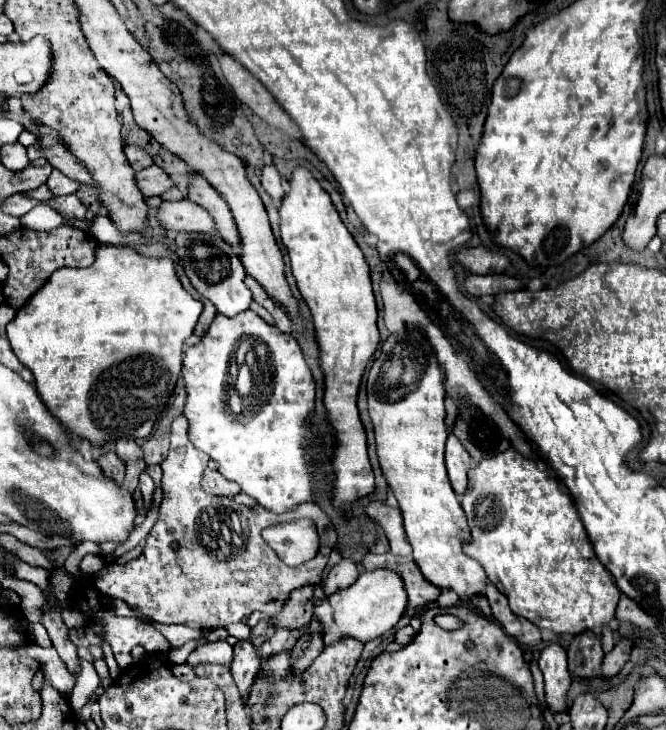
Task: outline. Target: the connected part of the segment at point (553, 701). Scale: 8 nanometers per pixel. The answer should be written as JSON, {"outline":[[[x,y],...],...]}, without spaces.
{"outline":[[[549,644],[541,650],[539,668],[545,678],[545,698],[549,710],[565,712],[565,694],[571,684],[571,674],[567,670],[567,652],[561,644]]]}

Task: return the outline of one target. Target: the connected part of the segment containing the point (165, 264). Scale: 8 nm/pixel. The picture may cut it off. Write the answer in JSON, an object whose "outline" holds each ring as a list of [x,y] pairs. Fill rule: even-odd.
{"outline":[[[99,244],[95,250],[95,262],[89,268],[61,268],[53,272],[53,276],[47,280],[45,288],[37,292],[19,312],[17,316],[7,324],[7,338],[11,342],[11,348],[15,356],[21,360],[23,366],[27,366],[35,376],[35,388],[49,408],[49,412],[65,424],[71,432],[79,434],[81,438],[89,438],[95,444],[103,444],[105,440],[115,438],[147,438],[153,430],[153,424],[157,416],[165,410],[169,404],[175,384],[181,376],[183,368],[183,342],[193,334],[197,318],[203,310],[203,304],[195,300],[177,280],[177,270],[173,260],[169,258],[145,258],[135,250],[129,250],[127,246],[111,246],[111,244]]]}

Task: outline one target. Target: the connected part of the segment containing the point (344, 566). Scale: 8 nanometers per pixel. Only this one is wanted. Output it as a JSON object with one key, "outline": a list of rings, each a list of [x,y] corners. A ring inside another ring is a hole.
{"outline":[[[341,558],[341,562],[331,568],[323,590],[325,590],[327,596],[331,596],[333,592],[349,588],[357,580],[357,576],[359,576],[357,564],[353,560],[349,560],[349,558]]]}

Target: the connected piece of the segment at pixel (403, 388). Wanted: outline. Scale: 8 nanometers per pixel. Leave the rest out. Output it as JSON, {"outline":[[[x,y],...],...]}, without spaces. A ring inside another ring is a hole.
{"outline":[[[405,330],[405,334],[389,334],[385,342],[379,344],[375,360],[371,364],[367,376],[367,396],[369,396],[369,416],[375,428],[377,454],[383,476],[391,486],[395,498],[399,500],[399,508],[405,520],[405,534],[413,548],[413,560],[417,562],[423,576],[439,588],[451,588],[459,594],[461,600],[467,600],[475,594],[481,594],[487,576],[477,560],[463,554],[463,540],[469,538],[469,526],[465,520],[465,512],[449,484],[443,450],[447,440],[447,424],[445,424],[445,388],[443,374],[439,368],[437,352],[431,346],[429,338],[421,330]]]}

